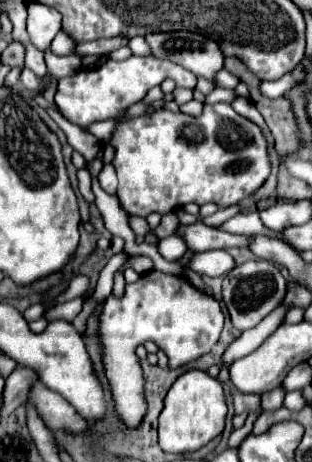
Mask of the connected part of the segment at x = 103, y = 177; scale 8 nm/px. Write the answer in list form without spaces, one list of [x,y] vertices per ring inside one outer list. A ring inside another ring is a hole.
[[[105,165],[99,173],[99,183],[103,187],[103,191],[107,191],[109,195],[115,195],[117,189],[117,177],[115,177],[115,169],[111,165]]]

